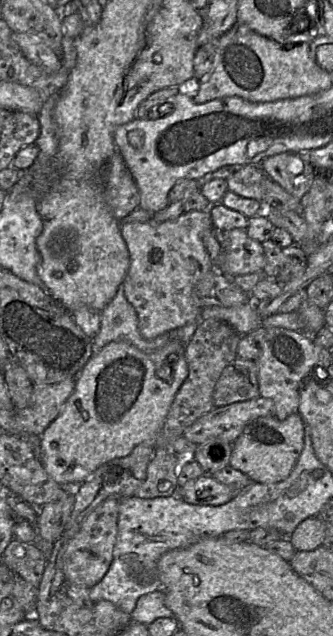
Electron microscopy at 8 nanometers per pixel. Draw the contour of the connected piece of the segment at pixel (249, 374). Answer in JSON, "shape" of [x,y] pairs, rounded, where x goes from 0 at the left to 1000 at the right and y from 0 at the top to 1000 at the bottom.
{"shape":[[[715,561],[664,586],[640,618],[643,640],[769,627],[781,623],[766,568]]]}

